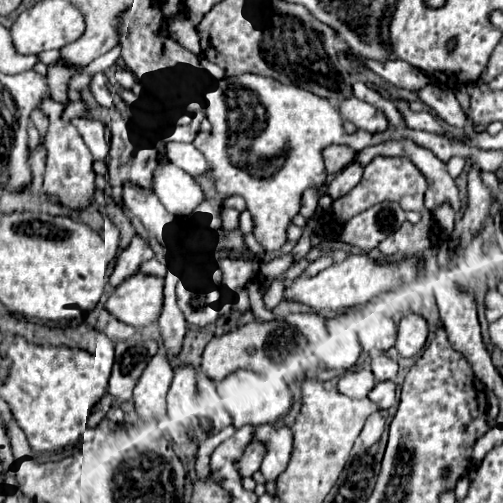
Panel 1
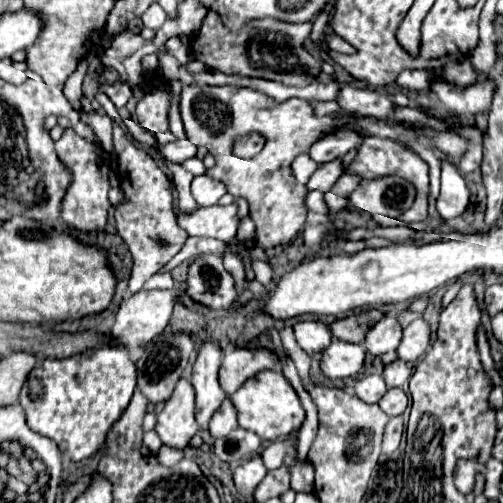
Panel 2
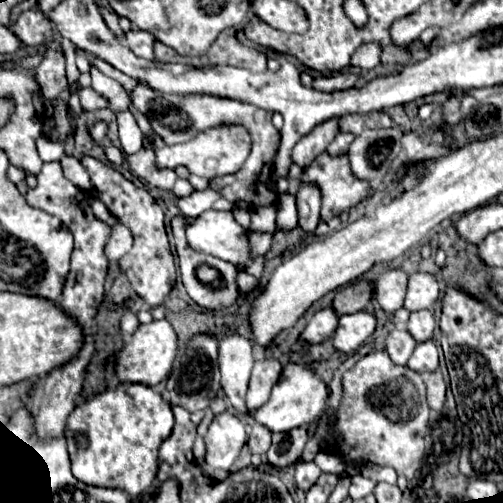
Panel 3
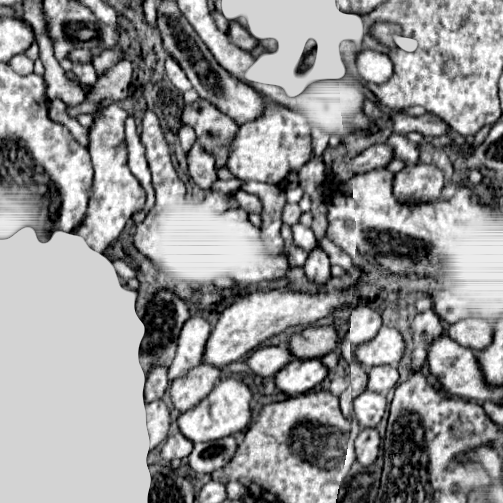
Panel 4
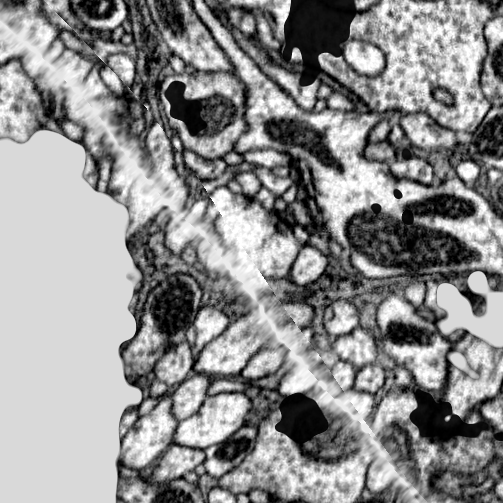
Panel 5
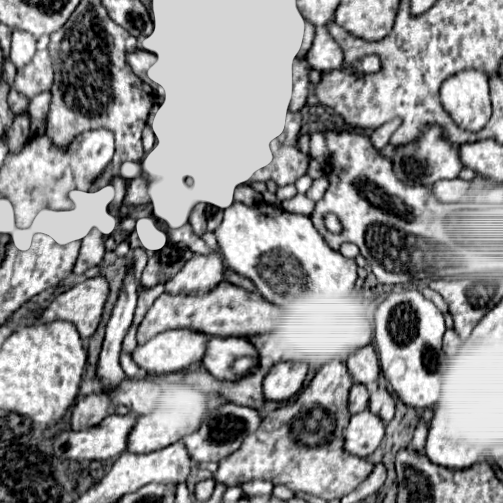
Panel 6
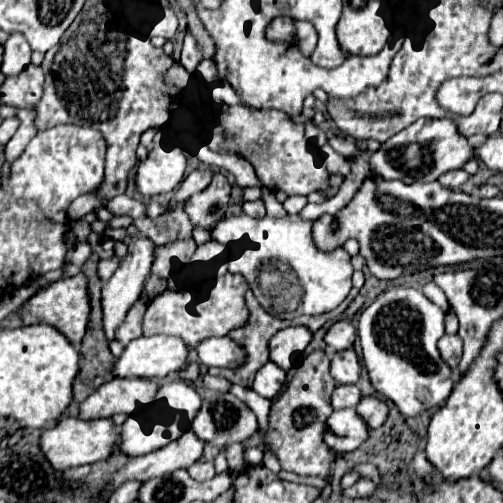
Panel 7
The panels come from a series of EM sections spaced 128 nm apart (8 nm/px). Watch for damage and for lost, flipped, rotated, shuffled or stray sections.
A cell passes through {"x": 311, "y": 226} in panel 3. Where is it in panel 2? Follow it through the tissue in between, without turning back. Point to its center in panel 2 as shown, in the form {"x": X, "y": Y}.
{"x": 326, "y": 176}

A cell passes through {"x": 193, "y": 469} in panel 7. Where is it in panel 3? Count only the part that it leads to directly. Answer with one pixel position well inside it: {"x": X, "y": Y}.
{"x": 306, "y": 474}

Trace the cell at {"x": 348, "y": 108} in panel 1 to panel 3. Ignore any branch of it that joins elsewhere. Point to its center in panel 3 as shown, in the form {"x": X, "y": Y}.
{"x": 337, "y": 82}

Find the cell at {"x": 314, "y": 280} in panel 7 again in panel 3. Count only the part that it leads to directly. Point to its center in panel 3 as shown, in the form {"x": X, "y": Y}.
{"x": 217, "y": 234}

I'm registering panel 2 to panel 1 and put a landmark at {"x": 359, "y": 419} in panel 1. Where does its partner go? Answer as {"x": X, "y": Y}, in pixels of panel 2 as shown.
{"x": 378, "y": 426}

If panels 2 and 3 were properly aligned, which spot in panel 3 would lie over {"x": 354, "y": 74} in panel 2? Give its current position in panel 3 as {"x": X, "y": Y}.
{"x": 308, "y": 58}

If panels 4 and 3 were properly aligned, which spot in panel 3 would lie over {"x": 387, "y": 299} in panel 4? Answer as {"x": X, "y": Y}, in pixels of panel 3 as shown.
{"x": 399, "y": 253}

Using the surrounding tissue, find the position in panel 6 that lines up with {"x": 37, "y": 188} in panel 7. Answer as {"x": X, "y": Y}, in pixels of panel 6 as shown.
{"x": 48, "y": 200}

